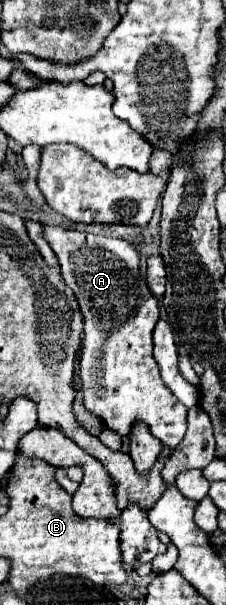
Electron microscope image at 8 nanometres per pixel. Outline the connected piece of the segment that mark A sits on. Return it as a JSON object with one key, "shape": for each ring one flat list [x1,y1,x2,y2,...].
{"shape":[[44,226,44,236,58,256,62,278,76,294,84,316,80,380,86,410,122,438,134,424,144,422,162,444,174,450,186,434,188,408,168,394,156,370,152,330,160,320,160,308,140,274,140,252,120,238,60,226]]}

